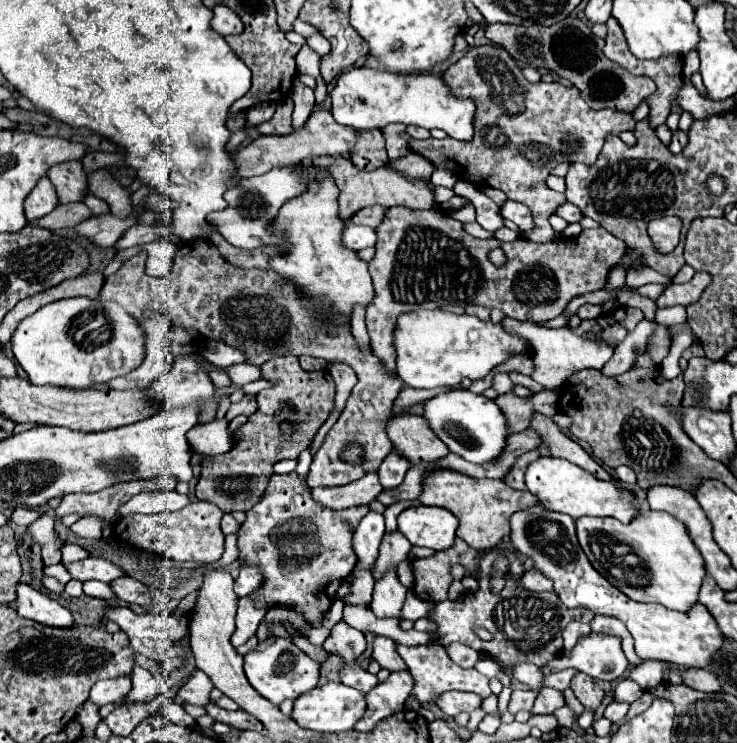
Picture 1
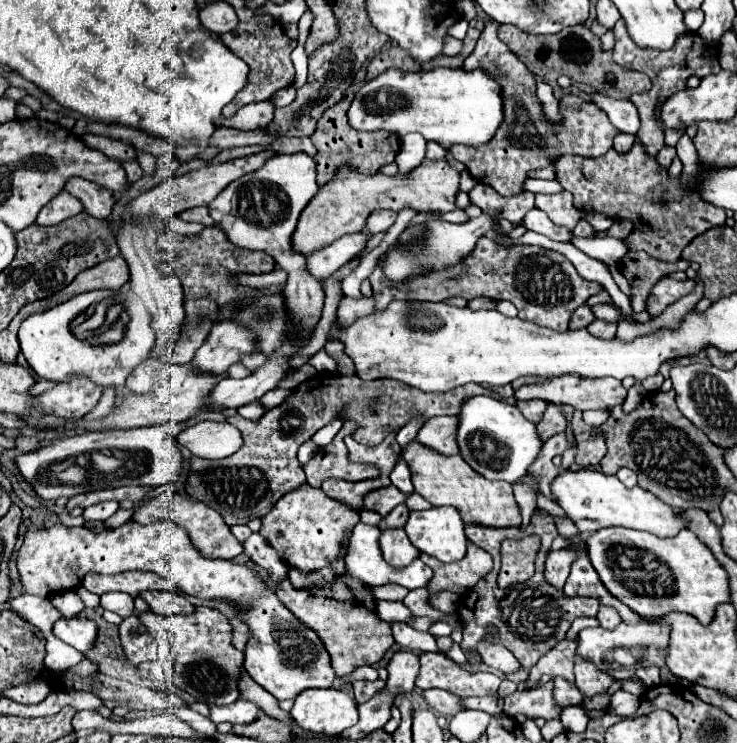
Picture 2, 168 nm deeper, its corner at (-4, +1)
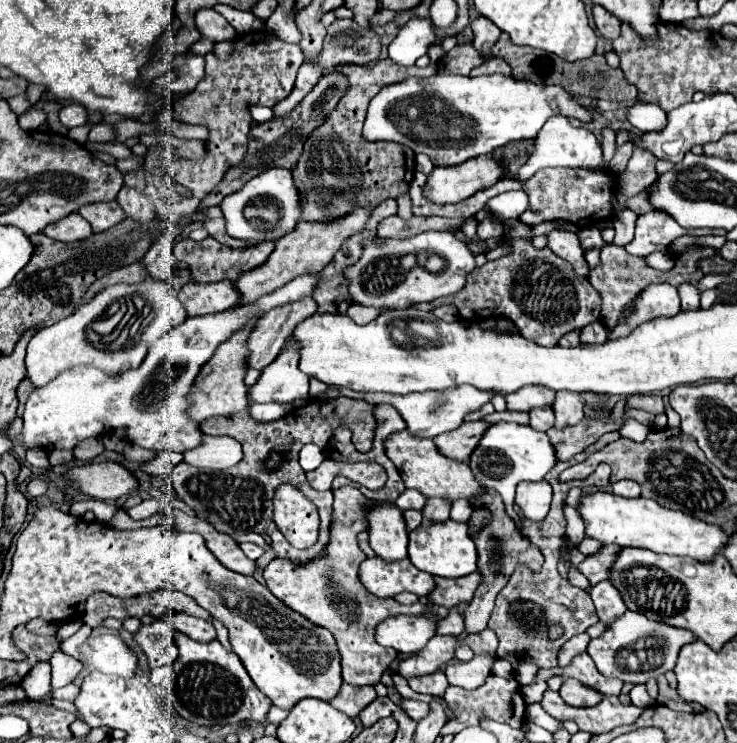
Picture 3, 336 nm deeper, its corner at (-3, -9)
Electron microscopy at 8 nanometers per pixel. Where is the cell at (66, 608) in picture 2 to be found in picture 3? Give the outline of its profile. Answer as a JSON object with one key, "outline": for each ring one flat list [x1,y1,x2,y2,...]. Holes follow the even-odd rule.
{"outline":[[82,624,76,634,72,634,68,640,62,642,62,650,64,650,68,656,74,656,74,658,82,660,82,658,80,658,80,652,78,652,78,646,80,646,82,642,86,642,86,638,90,636,90,632,92,632,92,628,90,628,88,624]]}

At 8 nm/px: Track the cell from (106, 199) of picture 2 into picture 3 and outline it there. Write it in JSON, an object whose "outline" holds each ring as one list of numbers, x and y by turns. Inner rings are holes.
{"outline":[[102,202,102,204,84,204,78,210,90,224,94,232,104,232,114,224,124,220,124,212,116,202]]}

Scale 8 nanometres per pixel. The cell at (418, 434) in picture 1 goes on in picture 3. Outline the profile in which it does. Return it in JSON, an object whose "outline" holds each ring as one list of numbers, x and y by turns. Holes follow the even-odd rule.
{"outline":[[480,420,478,422,462,422,460,428,450,430,446,434,438,434,434,438,434,444,446,458,466,462,486,428,488,428,488,424,480,422]]}

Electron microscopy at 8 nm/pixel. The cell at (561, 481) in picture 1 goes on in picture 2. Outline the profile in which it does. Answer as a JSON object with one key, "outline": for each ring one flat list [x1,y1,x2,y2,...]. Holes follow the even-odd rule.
{"outline":[[583,468,577,472,567,470,553,480,551,490,559,506,581,530,583,538,609,526,645,530,655,534,657,538,673,538,675,534,679,534,679,530,687,528,687,520,683,518,683,512,673,510,649,490,643,490,641,486,627,488,619,482,617,476,605,476,603,472,597,472,597,470,589,470,589,468]]}

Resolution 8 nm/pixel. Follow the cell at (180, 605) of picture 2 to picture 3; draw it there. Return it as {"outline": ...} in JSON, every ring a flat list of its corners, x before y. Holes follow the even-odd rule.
{"outline":[[172,612,172,614,166,616,164,620,168,620,178,632,190,636,192,640,208,642,208,640,216,638,216,630,214,630,214,626,212,626,210,620,186,616,186,614,182,614,182,612]]}

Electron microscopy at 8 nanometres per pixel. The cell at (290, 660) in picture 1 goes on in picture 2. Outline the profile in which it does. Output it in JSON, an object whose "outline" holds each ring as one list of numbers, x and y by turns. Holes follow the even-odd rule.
{"outline":[[135,520,119,526,119,528,105,528,101,532,93,532,89,528,67,528,61,522,49,528,29,528,25,532,25,540,17,554,17,570,23,594,35,596,53,596,65,590,75,590,81,586,81,580,89,574,121,574,127,570,151,570,163,578,173,580,185,594,201,598,201,600,225,600,239,610,239,620,249,628,249,640,245,644,245,668,249,676,271,692,277,700,289,700,301,694,305,688,331,688,335,680,335,670,331,666,329,652,325,650,321,638,305,626,299,618,295,618,287,606,281,604,273,588,249,566,233,564,231,560,223,558,205,558,189,540,183,526,173,520,159,520,153,524,139,524]]}

